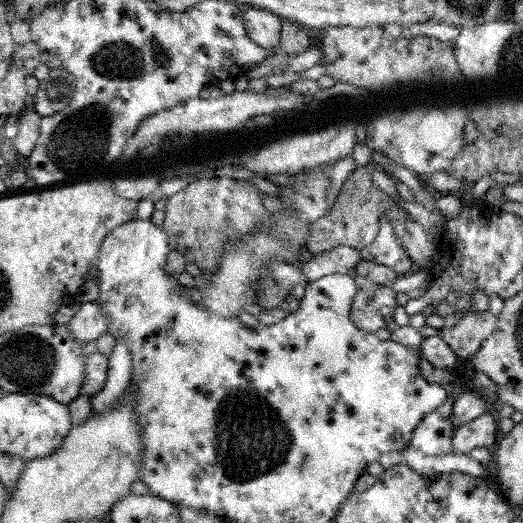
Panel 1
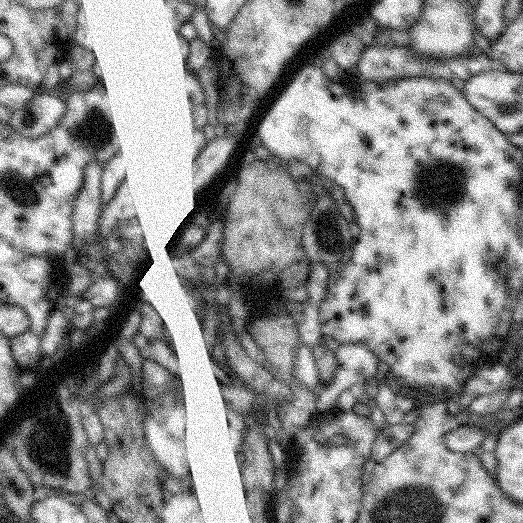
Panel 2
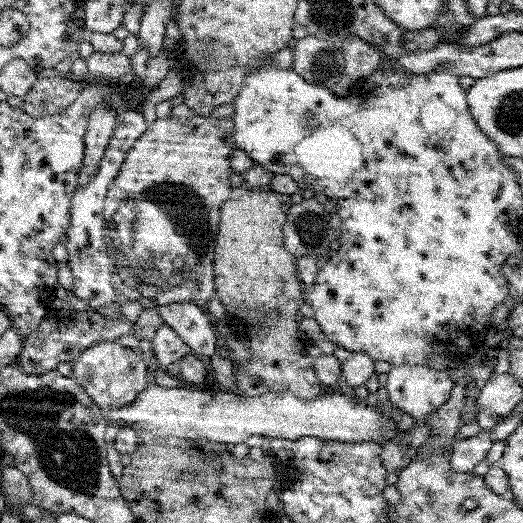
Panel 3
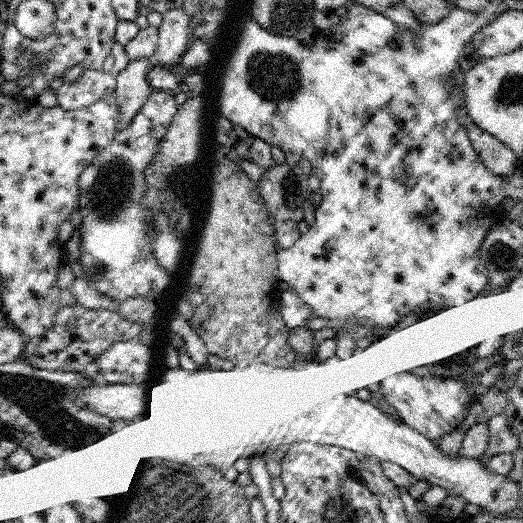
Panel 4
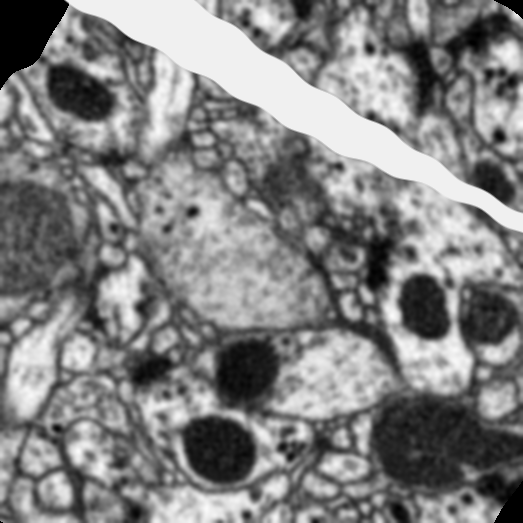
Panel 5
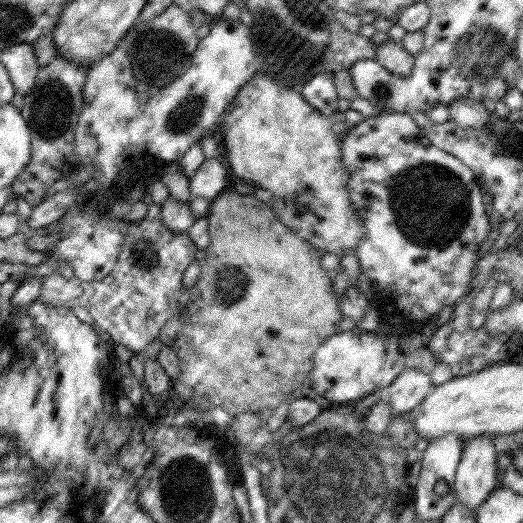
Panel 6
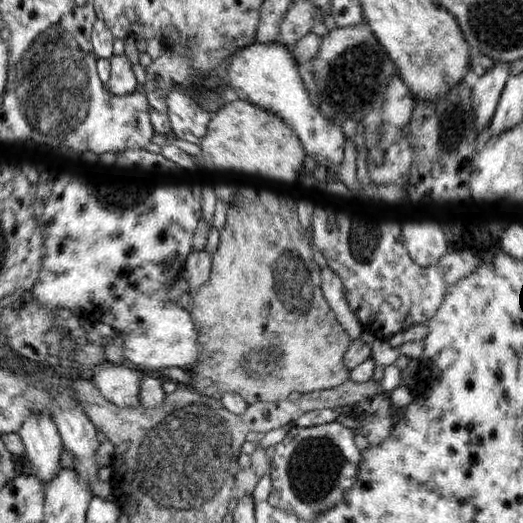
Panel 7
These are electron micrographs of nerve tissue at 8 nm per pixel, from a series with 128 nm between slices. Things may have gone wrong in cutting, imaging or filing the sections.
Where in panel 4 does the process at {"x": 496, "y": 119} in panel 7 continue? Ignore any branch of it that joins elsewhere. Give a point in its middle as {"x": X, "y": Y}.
{"x": 511, "y": 30}

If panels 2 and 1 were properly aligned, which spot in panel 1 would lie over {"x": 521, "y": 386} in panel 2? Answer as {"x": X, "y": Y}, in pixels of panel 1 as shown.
{"x": 433, "y": 468}

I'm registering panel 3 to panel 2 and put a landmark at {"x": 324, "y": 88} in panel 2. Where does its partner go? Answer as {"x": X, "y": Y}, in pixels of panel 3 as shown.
{"x": 323, "y": 105}

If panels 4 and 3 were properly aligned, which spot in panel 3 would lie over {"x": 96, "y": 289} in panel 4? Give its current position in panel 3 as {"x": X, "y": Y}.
{"x": 82, "y": 296}

